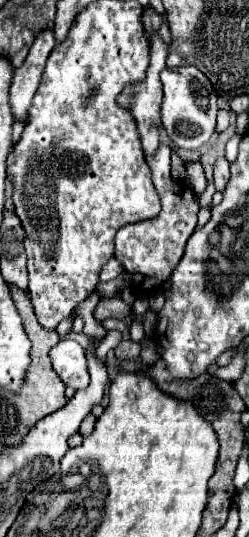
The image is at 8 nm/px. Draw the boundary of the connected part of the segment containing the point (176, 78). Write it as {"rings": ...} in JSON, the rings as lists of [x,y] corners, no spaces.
{"rings":[[[178,66],[164,68],[162,74],[164,84],[164,102],[162,102],[162,124],[180,148],[200,148],[210,140],[216,126],[218,112],[218,96],[210,84],[210,80],[196,66]]]}

